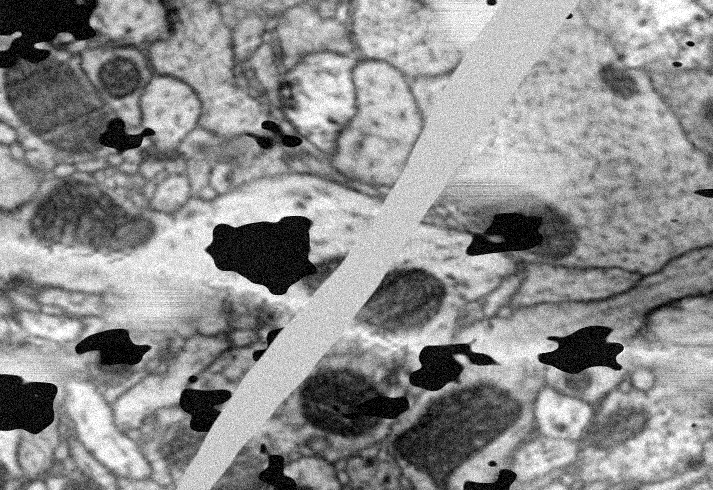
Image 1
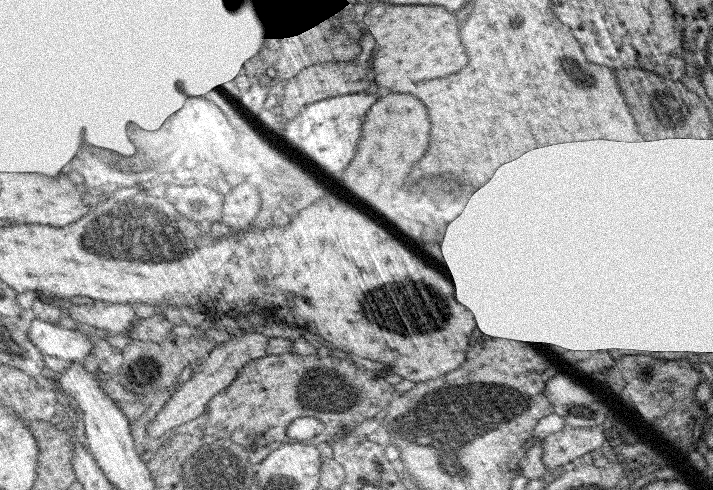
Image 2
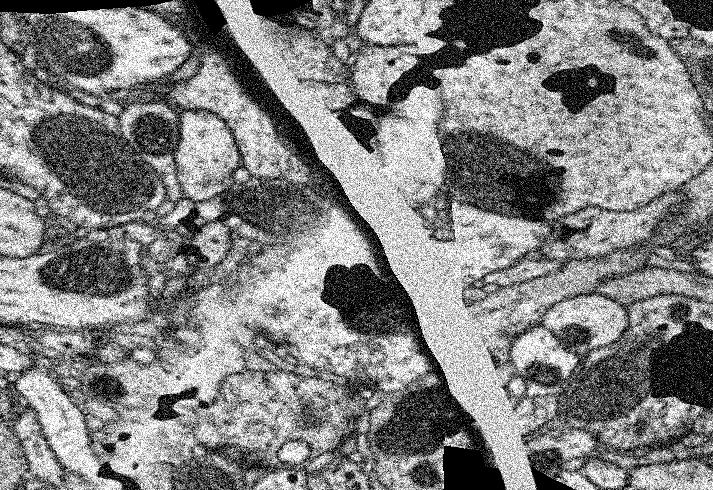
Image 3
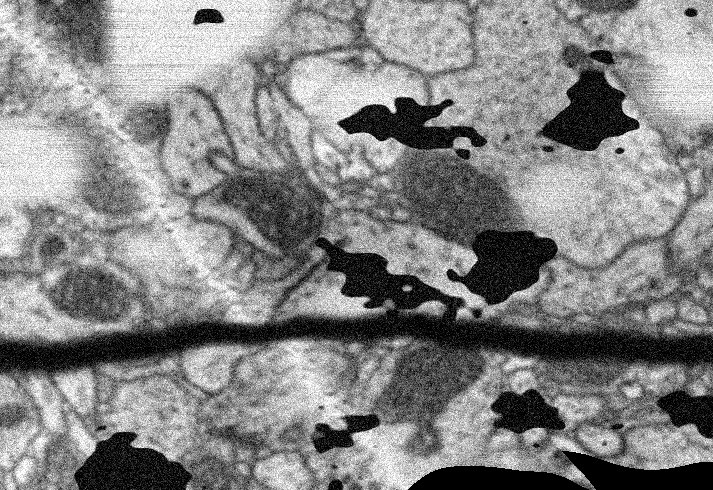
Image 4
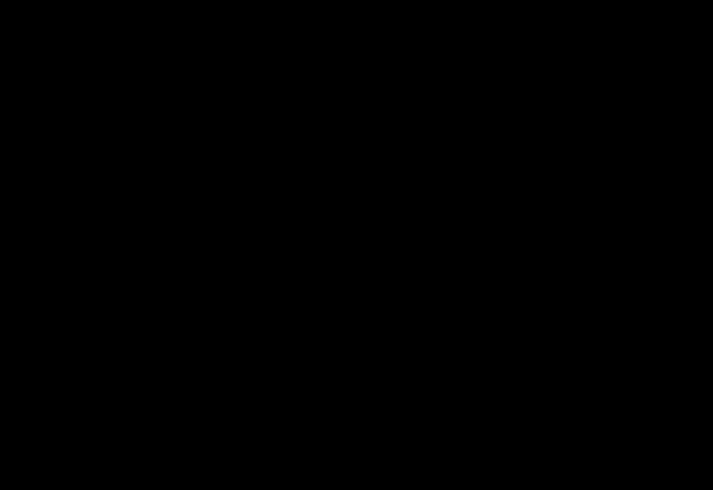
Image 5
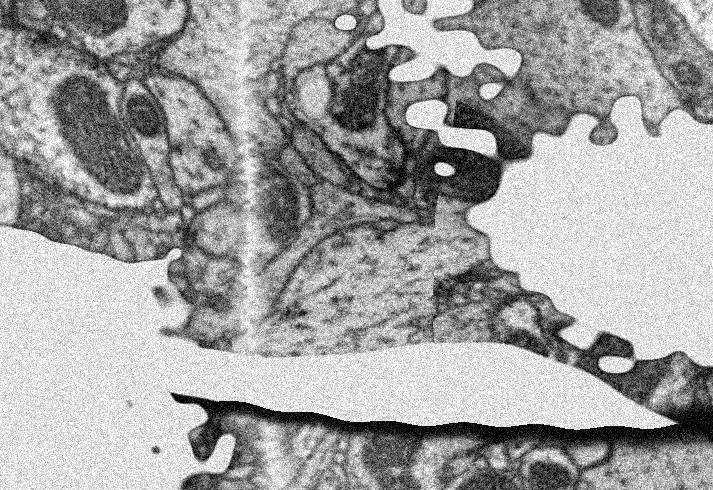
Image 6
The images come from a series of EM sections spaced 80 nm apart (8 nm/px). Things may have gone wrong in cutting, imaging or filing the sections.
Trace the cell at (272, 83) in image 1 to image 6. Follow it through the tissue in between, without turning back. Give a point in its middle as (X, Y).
(322, 163)

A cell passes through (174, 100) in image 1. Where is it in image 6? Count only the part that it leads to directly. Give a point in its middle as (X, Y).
(192, 125)

